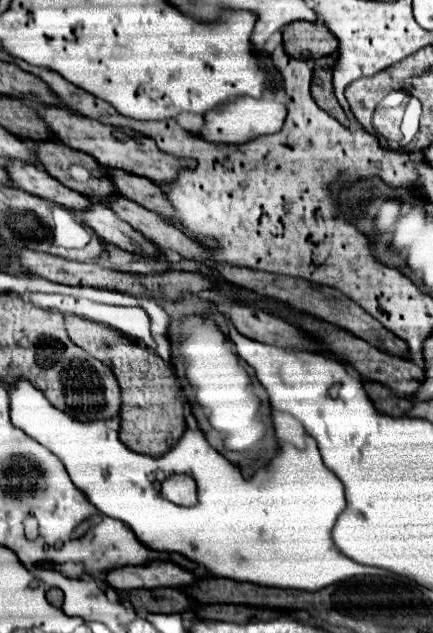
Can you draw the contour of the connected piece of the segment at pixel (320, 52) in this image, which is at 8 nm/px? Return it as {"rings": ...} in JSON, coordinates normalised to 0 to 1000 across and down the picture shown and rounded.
{"rings":[[[677,35],[654,44],[654,73],[658,82],[677,92],[746,92],[764,88],[778,79],[778,63],[751,44],[751,38]]]}

